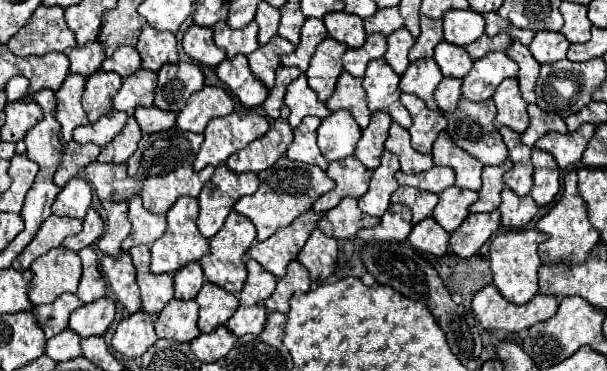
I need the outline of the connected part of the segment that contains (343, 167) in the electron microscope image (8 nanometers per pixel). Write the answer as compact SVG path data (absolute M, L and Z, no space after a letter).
M354 156L348 160L332 162L328 166L326 174L336 182L336 188L332 192L320 196L316 200L316 204L312 206L314 212L322 212L322 214L332 210L344 196L360 198L362 194L366 194L368 182L372 178L372 172L368 168L364 168L364 164L360 164Z

